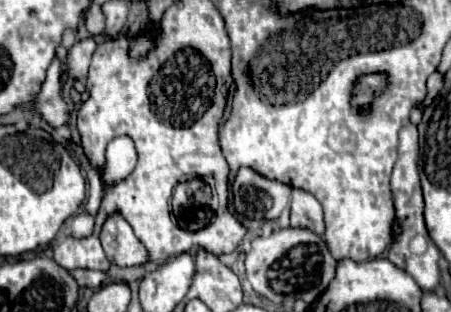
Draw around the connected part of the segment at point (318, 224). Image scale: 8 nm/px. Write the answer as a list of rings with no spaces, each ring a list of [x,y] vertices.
[[[293,188],[293,198],[291,198],[291,226],[301,226],[309,228],[315,234],[323,234],[323,210],[319,200],[301,188]]]

